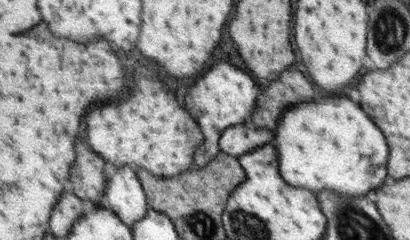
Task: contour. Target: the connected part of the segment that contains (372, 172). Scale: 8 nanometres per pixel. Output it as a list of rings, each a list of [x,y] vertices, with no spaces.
[[[348,96],[292,106],[280,118],[273,145],[280,156],[282,177],[292,186],[311,190],[315,195],[332,191],[353,197],[370,196],[384,186],[388,176],[386,138]]]

